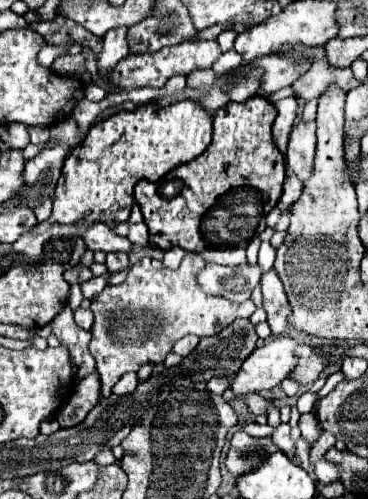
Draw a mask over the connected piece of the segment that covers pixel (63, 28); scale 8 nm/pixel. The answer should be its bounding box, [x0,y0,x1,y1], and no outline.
[28,17,100,53]

